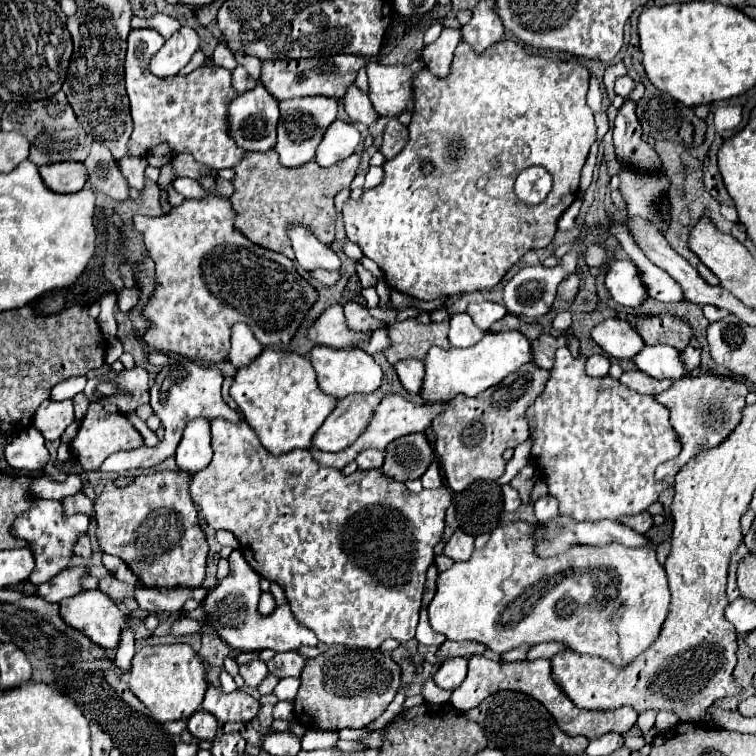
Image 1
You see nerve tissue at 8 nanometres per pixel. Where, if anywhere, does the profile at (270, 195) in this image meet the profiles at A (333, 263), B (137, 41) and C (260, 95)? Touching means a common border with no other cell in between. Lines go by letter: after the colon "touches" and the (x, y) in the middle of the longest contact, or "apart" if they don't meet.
A: touches (309, 230)
B: touches (240, 160)
C: touches (259, 151)

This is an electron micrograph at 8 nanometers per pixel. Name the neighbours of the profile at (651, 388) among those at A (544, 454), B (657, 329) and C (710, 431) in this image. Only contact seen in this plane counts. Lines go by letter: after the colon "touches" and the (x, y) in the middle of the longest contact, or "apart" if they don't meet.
A: touches (634, 390)
B: apart
C: touches (664, 390)

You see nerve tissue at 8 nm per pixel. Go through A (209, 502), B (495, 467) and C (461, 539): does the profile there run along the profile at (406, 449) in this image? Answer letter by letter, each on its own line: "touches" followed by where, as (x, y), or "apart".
A: touches (390, 477)
B: touches (433, 450)
C: apart

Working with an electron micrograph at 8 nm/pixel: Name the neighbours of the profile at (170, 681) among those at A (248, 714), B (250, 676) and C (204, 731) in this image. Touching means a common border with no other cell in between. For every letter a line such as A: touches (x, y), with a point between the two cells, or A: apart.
A: touches (204, 695)
B: apart
C: touches (193, 713)

